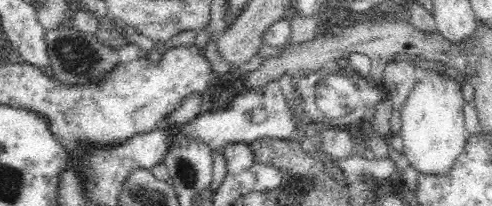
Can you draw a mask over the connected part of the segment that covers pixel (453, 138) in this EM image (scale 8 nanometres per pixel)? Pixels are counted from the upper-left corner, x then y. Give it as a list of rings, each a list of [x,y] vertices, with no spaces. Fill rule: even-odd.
[[[432,69],[426,71],[425,76],[414,84],[400,111],[402,156],[407,158],[419,174],[440,176],[448,174],[467,141],[463,114],[465,100],[459,85],[460,78],[452,78]]]

